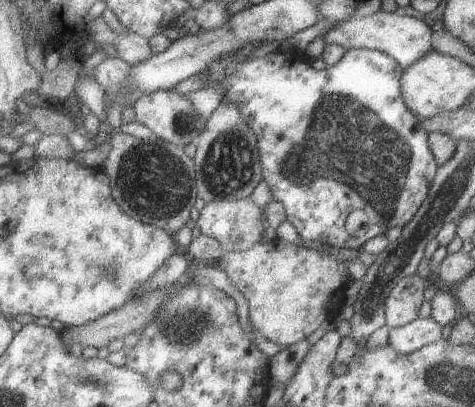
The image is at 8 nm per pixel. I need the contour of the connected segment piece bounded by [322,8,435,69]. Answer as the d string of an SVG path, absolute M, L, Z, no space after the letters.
M382 8L367 16L353 16L349 20L334 22L334 26L322 35L325 43L340 44L347 50L355 48L377 49L390 54L405 69L427 56L432 47L435 32L419 18L389 14Z

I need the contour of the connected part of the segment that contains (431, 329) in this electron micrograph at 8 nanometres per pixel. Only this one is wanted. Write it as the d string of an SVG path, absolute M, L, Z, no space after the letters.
M432 316L417 318L406 326L389 329L389 331L388 344L404 354L410 354L443 341L448 334L448 329L434 320Z

